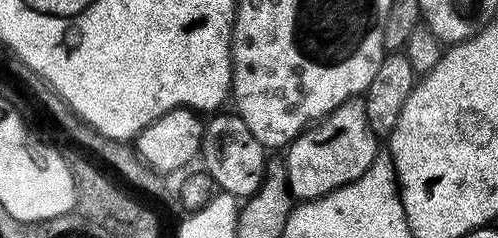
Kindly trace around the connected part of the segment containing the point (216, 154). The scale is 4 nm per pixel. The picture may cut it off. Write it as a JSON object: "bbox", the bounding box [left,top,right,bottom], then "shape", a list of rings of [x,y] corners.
{"bbox":[199,114,267,198],"shape":[[[217,114],[212,117],[213,121],[205,124],[205,133],[201,139],[201,151],[199,153],[200,163],[205,163],[204,175],[208,176],[214,185],[217,184],[222,193],[226,196],[248,198],[256,194],[265,181],[267,163],[265,155],[267,149],[264,144],[251,134],[247,122],[236,114],[221,116]]]}

